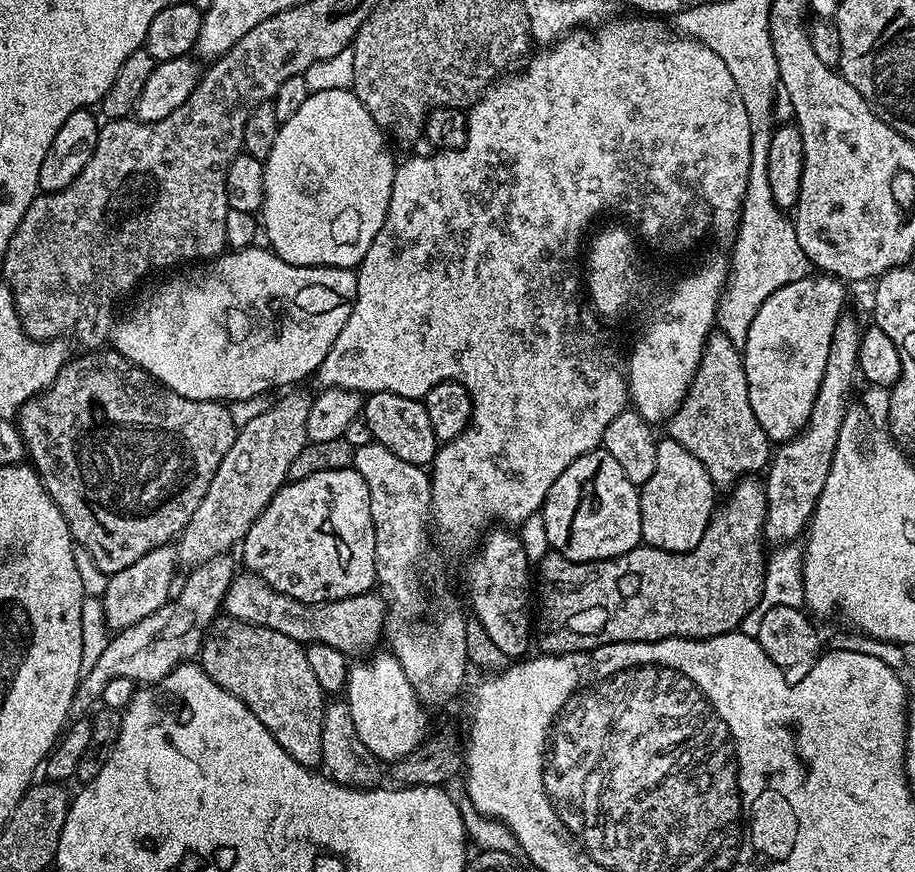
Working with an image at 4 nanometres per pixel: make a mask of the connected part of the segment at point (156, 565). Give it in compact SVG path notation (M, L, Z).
M167 544L160 547L160 552L157 552L156 549L150 550L148 554L138 558L137 562L126 566L125 570L109 575L107 588L100 598L109 629L117 632L138 623L142 618L156 612L168 601L170 580L178 570L177 560L177 547Z

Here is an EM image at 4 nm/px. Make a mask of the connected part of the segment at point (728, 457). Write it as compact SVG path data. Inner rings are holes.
M713 331L704 343L704 353L686 398L667 420L667 428L667 439L686 446L694 459L706 466L706 474L710 474L717 489L731 489L740 480L755 477L767 469L770 441L750 407L744 358L741 349L724 332Z

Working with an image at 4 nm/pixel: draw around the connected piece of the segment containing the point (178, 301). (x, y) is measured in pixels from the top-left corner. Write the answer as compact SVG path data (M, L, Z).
M249 246L247 248L242 248L239 250L228 250L223 254L216 257L215 260L211 262L200 262L192 268L189 272L184 272L181 276L172 276L148 301L145 302L141 308L136 308L124 321L117 323L113 327L112 335L110 337L110 344L115 351L122 353L129 362L132 364L137 364L141 370L150 373L159 384L163 384L164 387L174 390L178 394L182 394L186 398L191 400L219 400L221 402L231 402L233 400L248 399L254 397L256 394L262 394L263 392L271 392L273 390L284 390L289 386L296 386L299 380L304 380L307 376L311 377L315 373L316 369L319 368L320 363L326 358L326 354L330 350L330 346L334 346L334 338L338 338L338 334L342 334L342 326L346 326L346 318L350 318L350 310L354 306L356 301L356 272L351 268L303 268L302 266L294 266L290 262L286 262L282 258L278 258L276 253L269 250L267 247L261 246L261 248L256 248L257 246Z

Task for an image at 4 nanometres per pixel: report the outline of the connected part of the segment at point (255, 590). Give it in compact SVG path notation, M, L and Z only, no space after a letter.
M247 570L234 576L228 593L225 594L222 608L231 619L278 630L278 634L286 634L286 638L305 646L325 644L346 654L371 653L371 648L379 640L381 643L386 632L386 605L383 595L375 591L363 592L341 600L327 600L321 604L307 604L274 590L269 584L262 582L262 578Z

